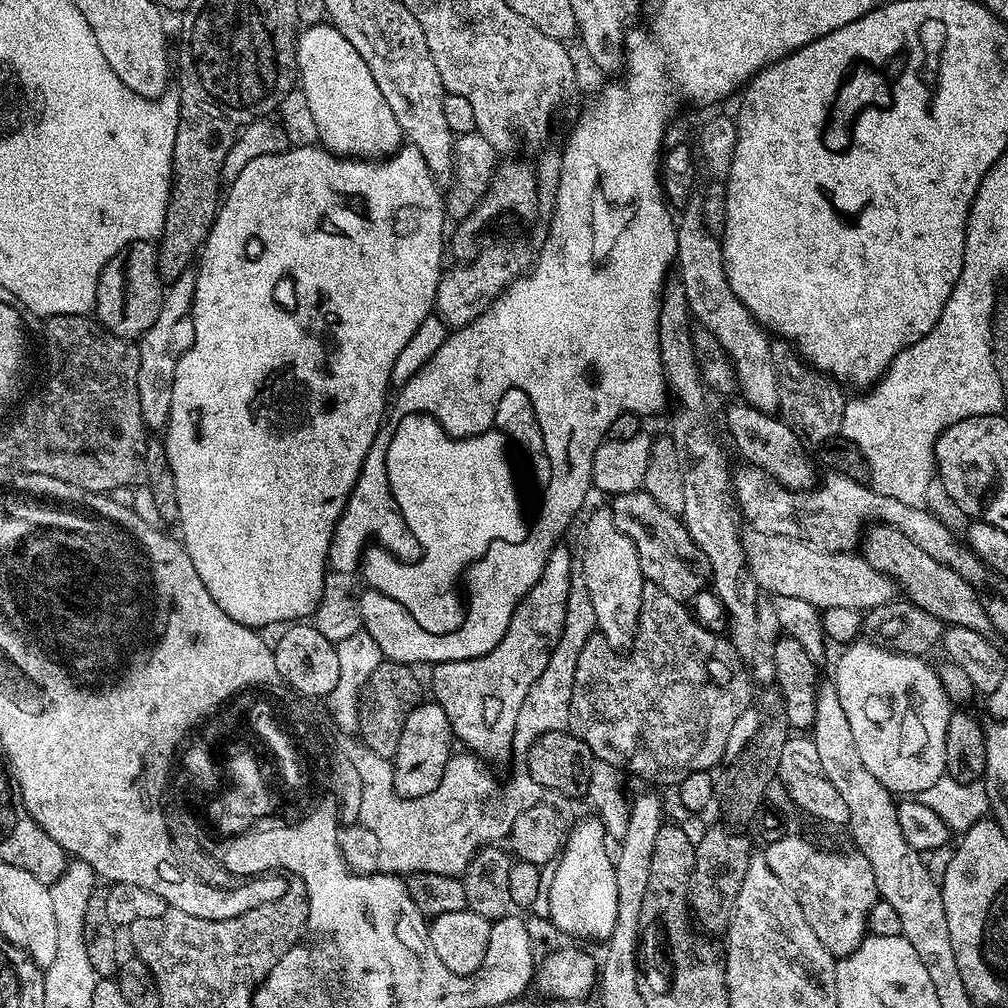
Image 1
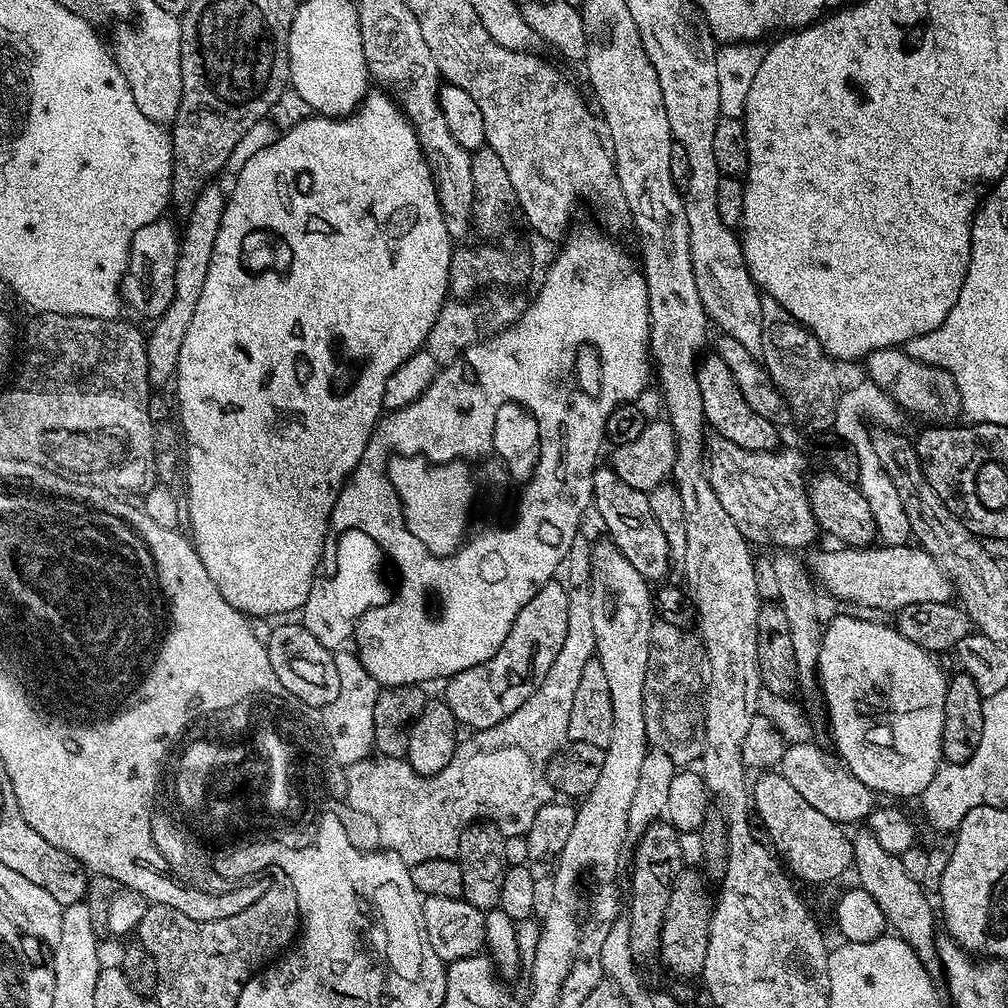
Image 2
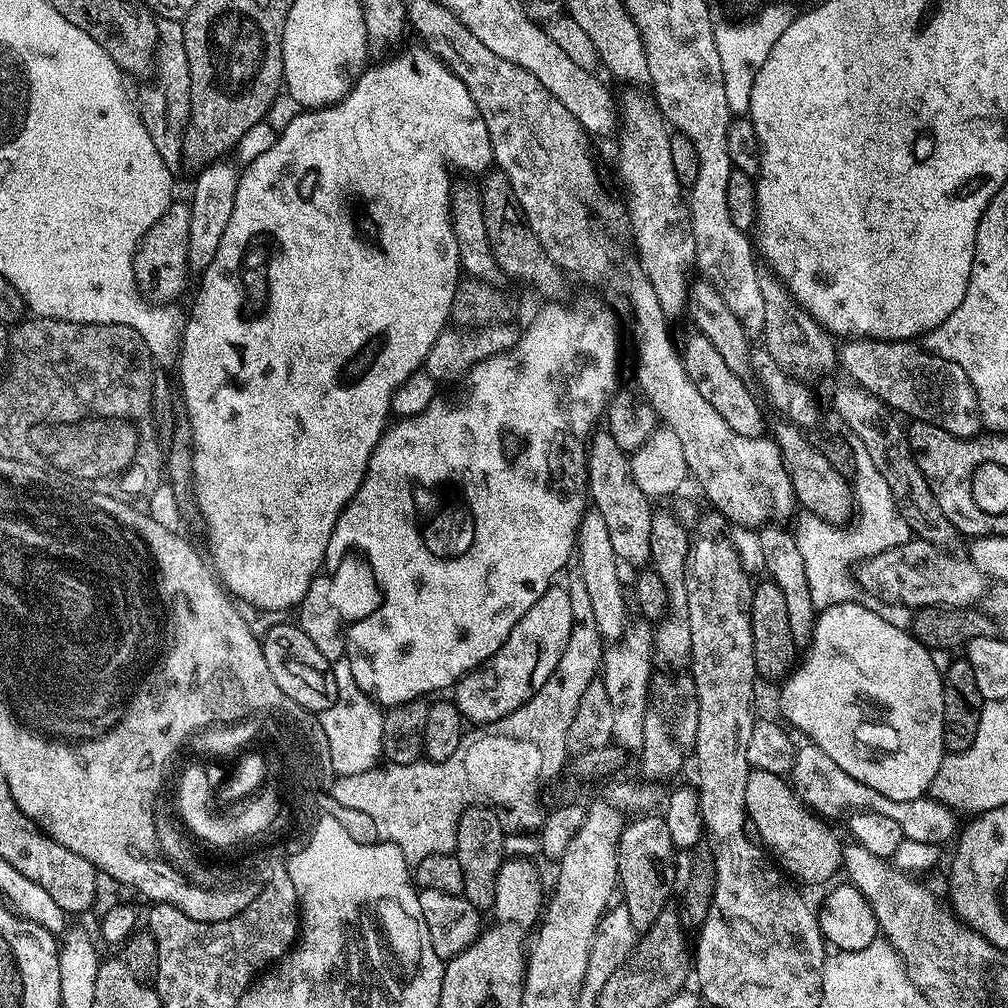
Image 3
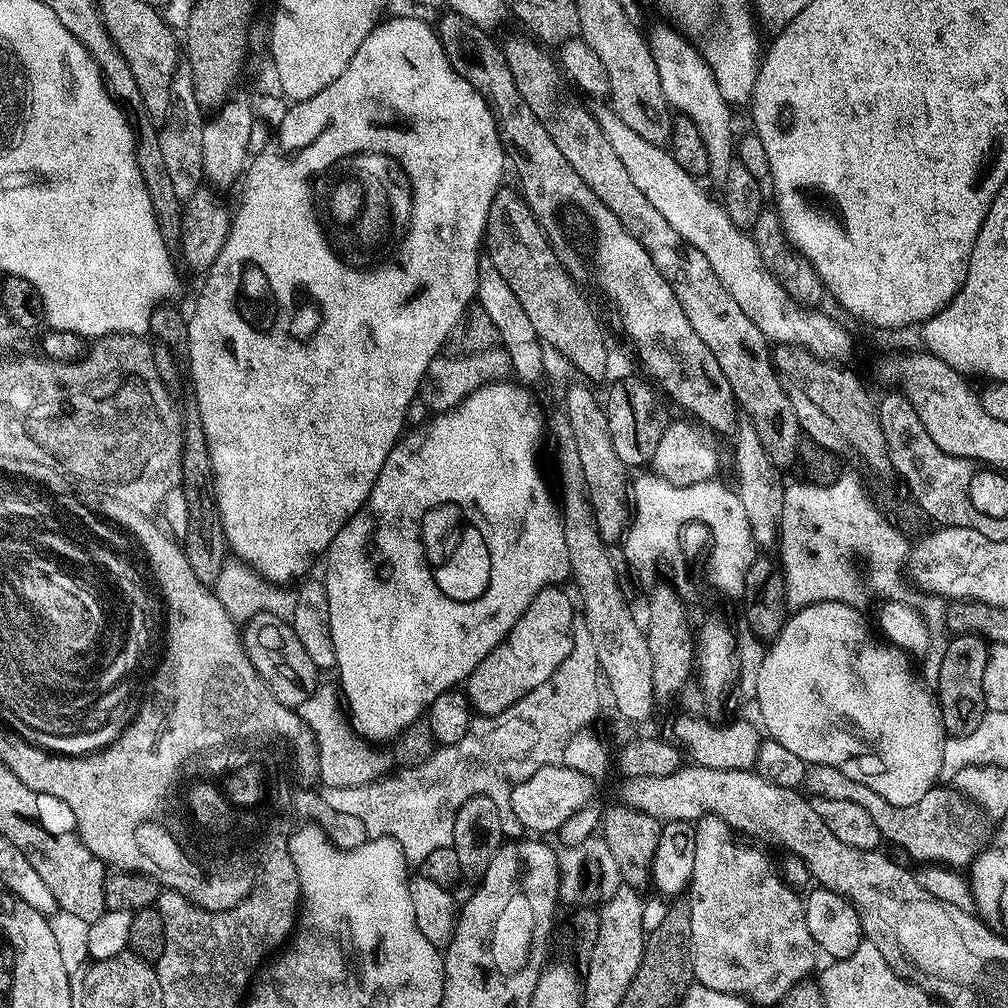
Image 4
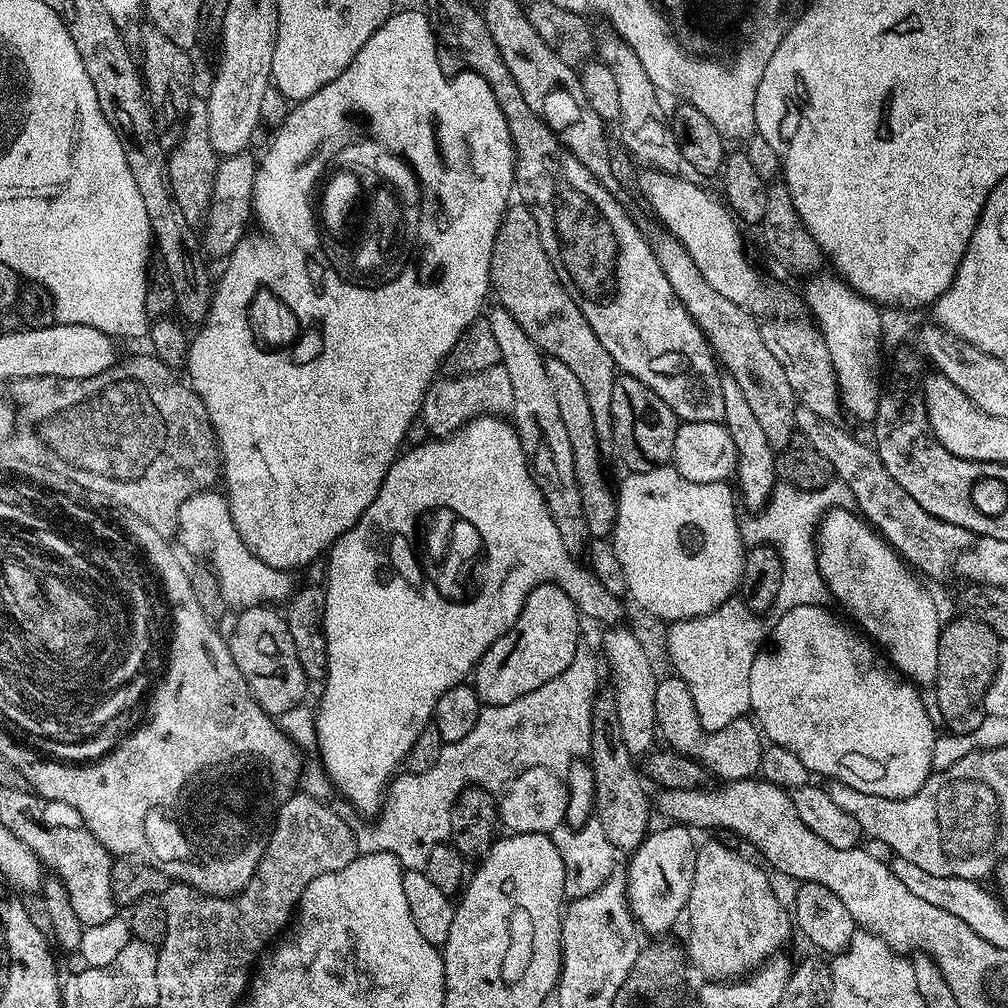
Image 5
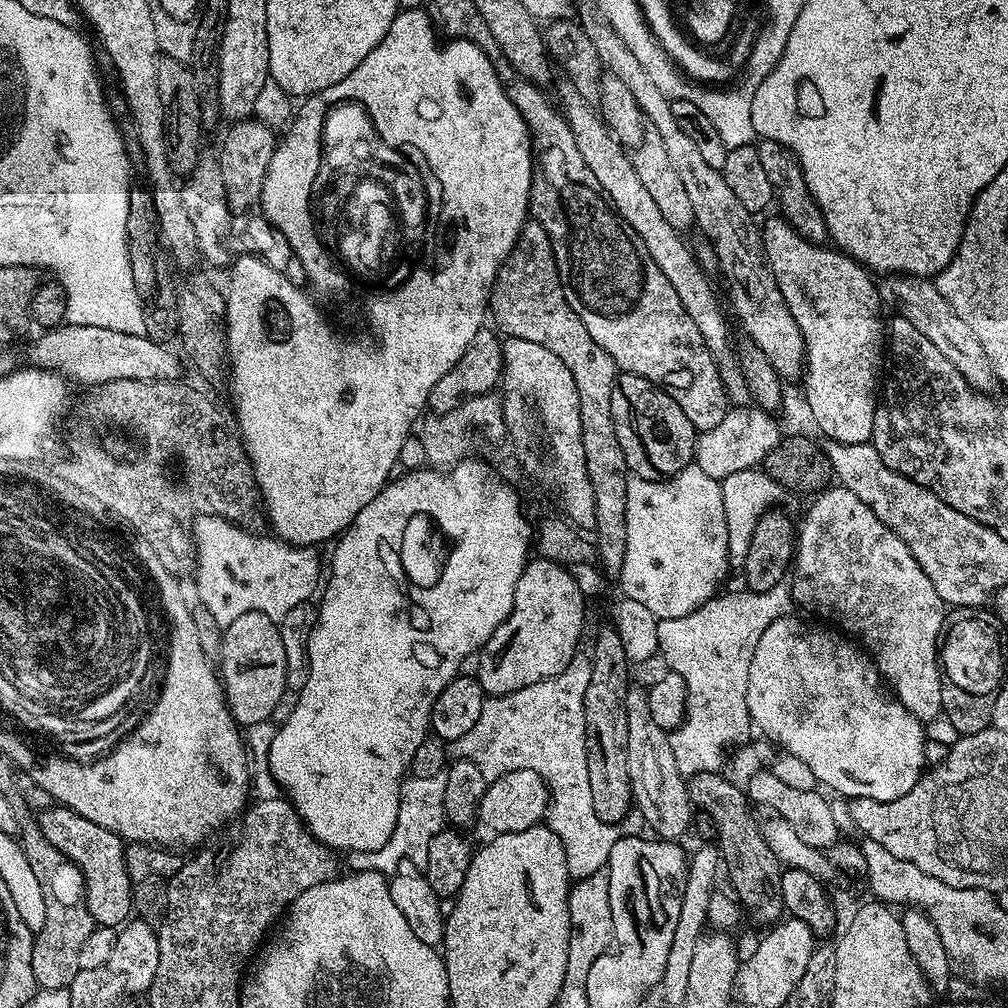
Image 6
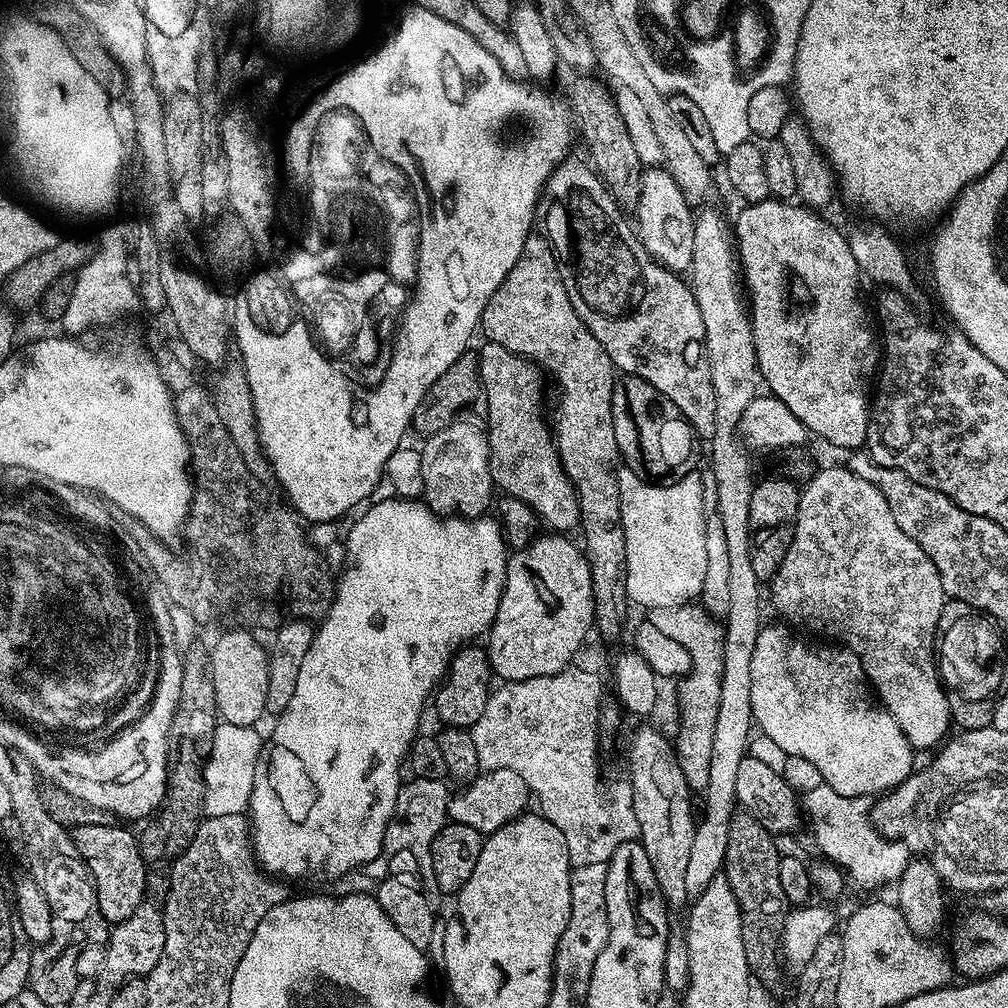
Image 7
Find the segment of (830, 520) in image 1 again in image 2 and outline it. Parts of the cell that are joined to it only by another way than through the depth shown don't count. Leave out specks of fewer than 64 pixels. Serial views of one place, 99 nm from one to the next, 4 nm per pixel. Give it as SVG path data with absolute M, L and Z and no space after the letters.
M713 435L711 439L707 441L706 444L706 463L708 465L708 481L710 482L710 486L714 486L714 494L718 494L718 502L722 502L722 507L726 509L726 514L730 514L730 518L734 518L734 526L738 526L738 530L742 530L742 534L748 539L749 544L753 546L759 546L759 544L773 544L773 549L776 550L801 550L800 548L804 548L807 544L812 544L816 540L816 536L818 537L818 525L816 523L816 516L812 512L812 502L810 499L809 489L806 487L806 480L804 484L804 460L799 456L796 452L780 452L781 450L773 450L770 452L759 452L758 450L742 450L742 446L734 446L734 442L730 442L726 438L722 438L718 435Z

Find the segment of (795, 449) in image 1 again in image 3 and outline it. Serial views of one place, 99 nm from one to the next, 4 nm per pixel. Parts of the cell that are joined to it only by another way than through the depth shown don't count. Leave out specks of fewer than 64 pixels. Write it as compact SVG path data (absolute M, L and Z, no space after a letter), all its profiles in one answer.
M692 334L692 337L685 342L684 348L682 344L682 359L690 382L698 386L698 394L702 394L702 398L706 398L706 402L710 402L710 406L714 406L714 410L718 410L718 414L726 418L726 426L730 426L734 434L765 435L764 416L760 413L760 406L752 397L751 390L744 385L745 377L734 374L734 370L730 370L730 366L722 362L722 354L718 354L718 350L710 346L705 336Z

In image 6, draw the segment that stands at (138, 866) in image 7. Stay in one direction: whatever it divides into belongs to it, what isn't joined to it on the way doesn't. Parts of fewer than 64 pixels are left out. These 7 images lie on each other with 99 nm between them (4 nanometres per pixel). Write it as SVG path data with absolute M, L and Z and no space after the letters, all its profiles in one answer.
M53 806L41 811L38 819L47 841L56 846L83 874L87 892L85 904L95 923L102 928L119 929L133 915L134 881L130 874L126 874L125 841L121 840L117 832L106 830L106 826L98 826L90 822L90 818L82 818L82 814L73 808Z

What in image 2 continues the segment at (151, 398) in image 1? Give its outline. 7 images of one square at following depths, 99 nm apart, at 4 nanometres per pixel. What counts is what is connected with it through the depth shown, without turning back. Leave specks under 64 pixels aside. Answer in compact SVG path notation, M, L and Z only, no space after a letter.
M219 183L208 184L198 194L190 211L187 213L188 222L180 232L180 248L175 262L174 297L170 306L153 323L144 359L148 366L148 381L153 386L162 386L175 375L178 354L181 353L182 340L192 318L198 298L206 283L206 273L210 268L210 259L214 250L214 238L218 238L218 226L222 226L222 214L226 203L225 189L219 188Z

